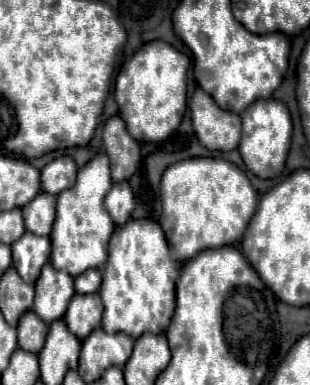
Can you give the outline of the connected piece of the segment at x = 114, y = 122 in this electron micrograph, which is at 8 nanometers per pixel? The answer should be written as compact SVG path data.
M113 116L105 122L103 148L111 160L113 182L129 180L141 162L141 154L139 154L139 142L129 136L121 116Z

